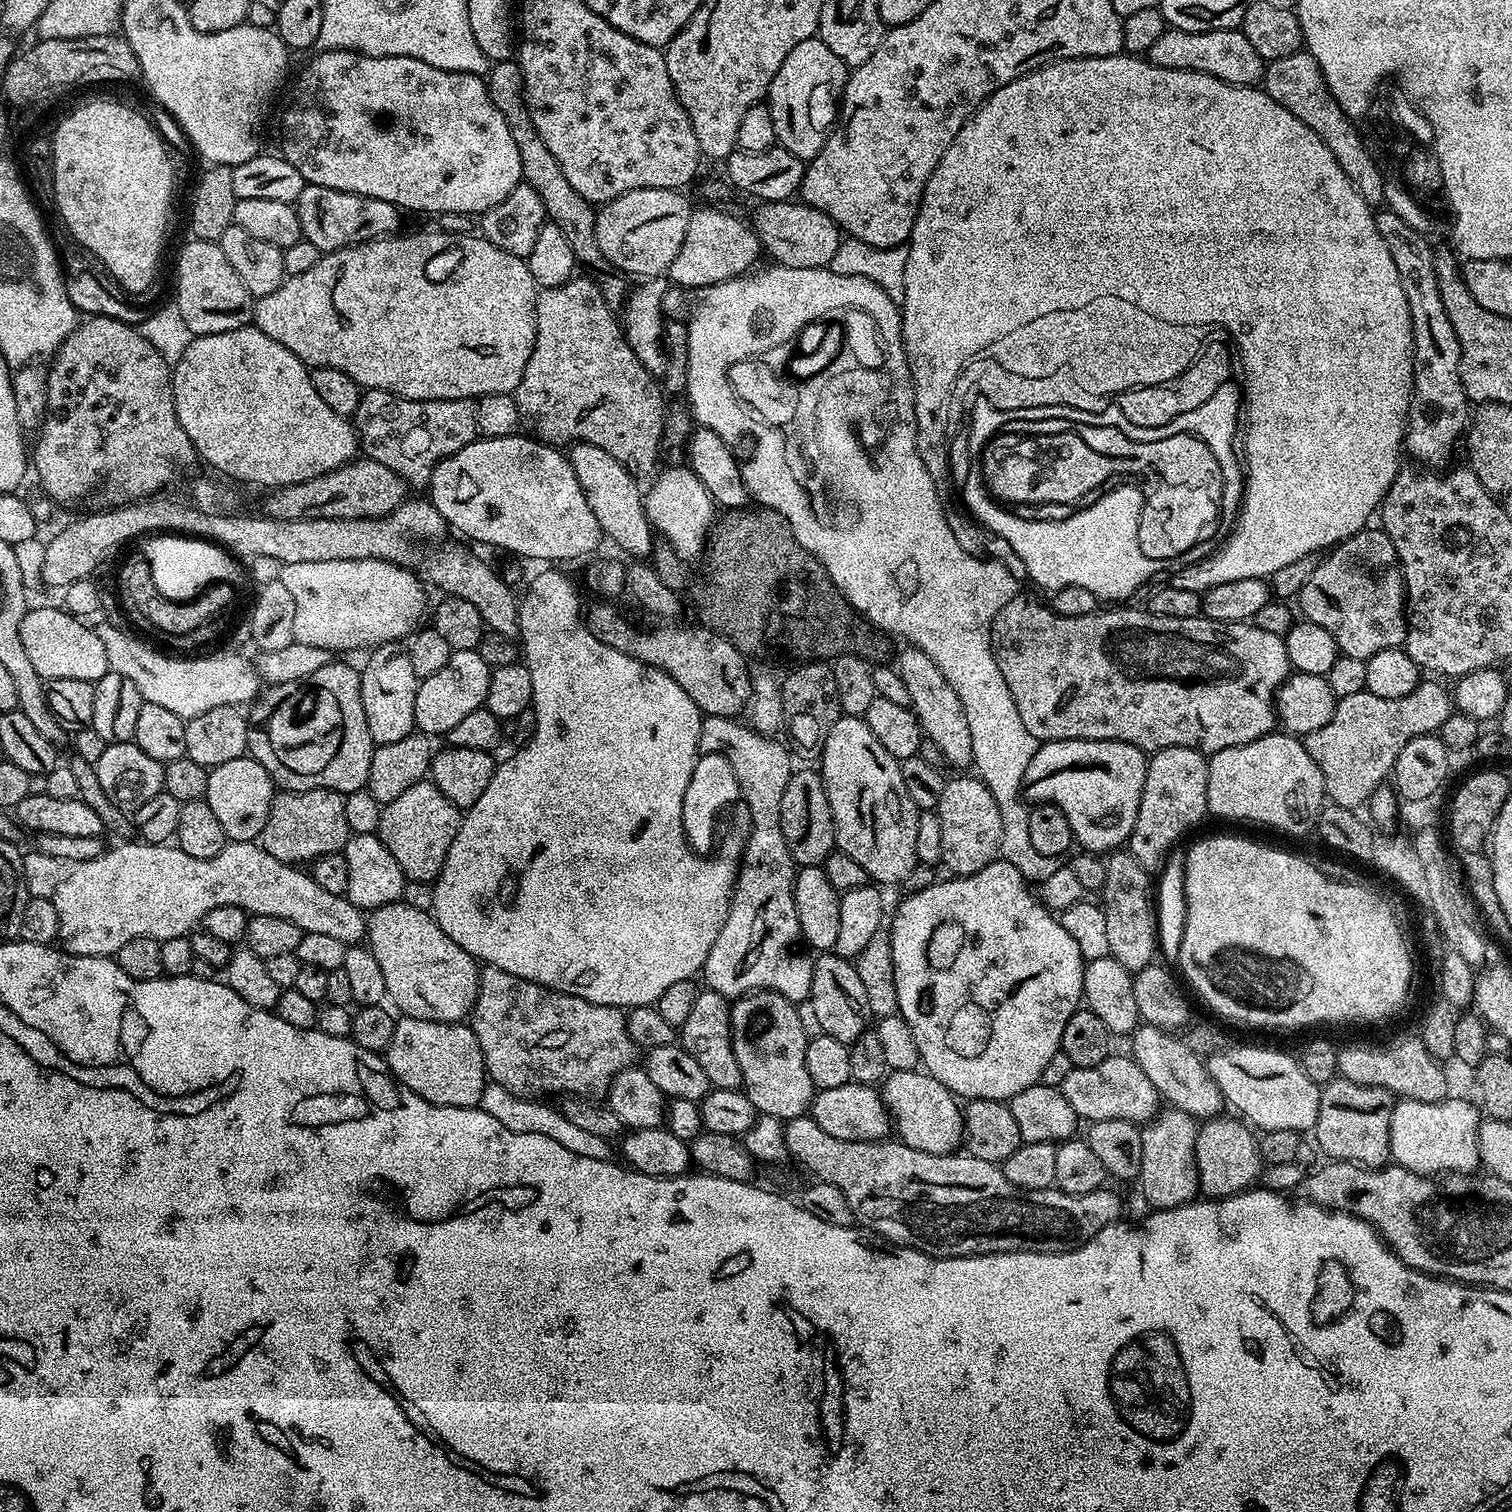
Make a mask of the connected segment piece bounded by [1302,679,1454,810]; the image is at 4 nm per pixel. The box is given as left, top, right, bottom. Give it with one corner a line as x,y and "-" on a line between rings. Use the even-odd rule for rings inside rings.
1425,679
1417,688
1410,690
1406,698
1378,698
1378,694
1370,694
1366,690
1358,694
1341,696
1337,699
1330,722
1302,738
1306,754
1310,754
1310,758
1318,762
1318,770
1322,770
1324,791
1331,803
1353,810
1359,809
1361,807
1359,804
1367,805
1377,788
1387,781
1384,779
1392,776
1392,767
1396,765
1402,746
1406,746
1406,742
1419,736
1439,733
1442,722
1446,722
1446,718
1452,716
1454,701
1447,687
1444,689
1442,685
1435,684
1440,682
1432,680

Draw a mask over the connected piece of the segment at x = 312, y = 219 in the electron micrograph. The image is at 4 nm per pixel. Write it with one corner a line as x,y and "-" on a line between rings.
305,183
302,194
295,202
296,213
304,231
303,239
314,242
320,253
336,252
340,248
349,248
351,244
361,244
367,240
376,240
380,236
390,236
397,231
400,224
401,209
390,202
382,202
382,198
359,196
353,192
339,192
326,186

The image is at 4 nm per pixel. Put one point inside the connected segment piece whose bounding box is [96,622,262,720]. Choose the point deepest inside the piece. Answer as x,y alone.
187,686

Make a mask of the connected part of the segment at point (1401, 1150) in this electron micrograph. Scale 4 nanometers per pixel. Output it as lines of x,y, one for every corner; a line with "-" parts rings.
1455,1098
1429,1104
1397,1099
1390,1118
1391,1159
1406,1170
1423,1176
1435,1177
1446,1172
1475,1173
1481,1167
1478,1130
1482,1116
1477,1105
1473,1101
1472,1104

